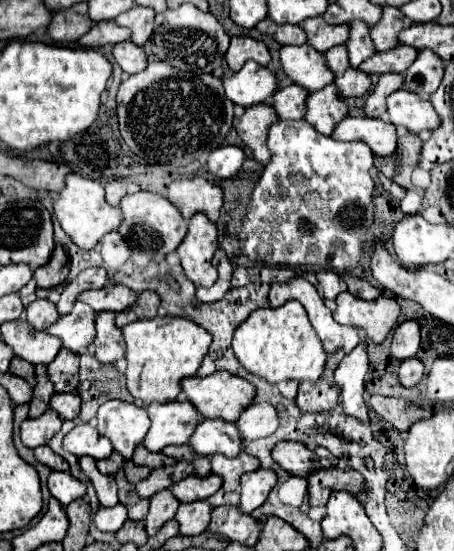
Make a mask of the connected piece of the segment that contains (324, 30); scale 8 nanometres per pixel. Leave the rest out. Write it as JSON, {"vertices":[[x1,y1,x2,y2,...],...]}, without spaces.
{"vertices":[[322,17,306,19,302,23,302,27,306,29,308,43,312,47,316,47,316,51,320,51,320,53,326,53,330,47,344,45,348,41,348,35,350,35,350,25,348,23,328,25]]}

